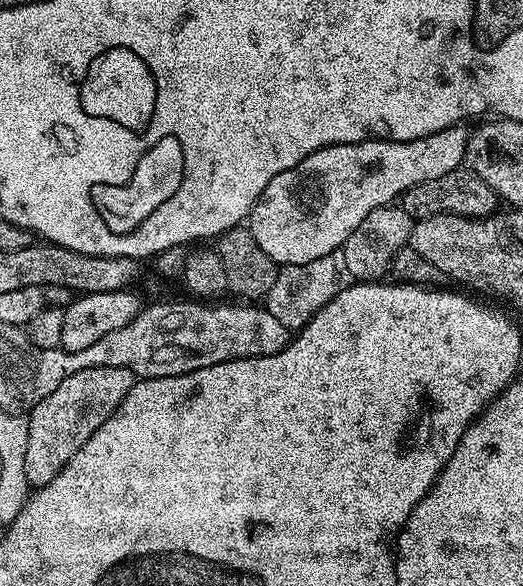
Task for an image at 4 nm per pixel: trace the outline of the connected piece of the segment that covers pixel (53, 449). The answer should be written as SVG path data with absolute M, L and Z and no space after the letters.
M100 367L76 371L76 375L68 375L68 379L64 379L64 383L60 383L60 387L56 387L56 391L48 395L48 399L36 403L33 409L29 410L28 451L24 459L24 475L28 475L31 486L47 485L52 483L52 479L56 479L56 475L60 475L68 459L72 459L72 455L76 455L76 451L80 451L80 447L88 443L90 436L117 411L120 403L128 395L128 391L132 391L135 380L135 375L130 369Z

